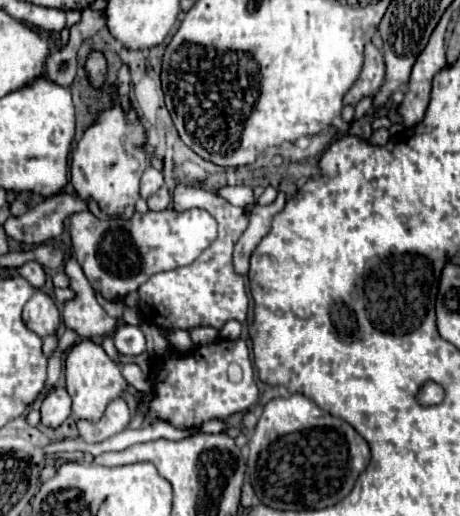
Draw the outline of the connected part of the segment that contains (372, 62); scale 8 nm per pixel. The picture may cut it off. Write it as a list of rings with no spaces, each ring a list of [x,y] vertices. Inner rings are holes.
[[[368,43],[366,51],[364,51],[362,73],[360,73],[358,81],[350,87],[350,91],[344,95],[344,103],[356,105],[360,99],[376,93],[380,89],[380,85],[384,83],[384,75],[386,75],[384,55],[372,43]]]

